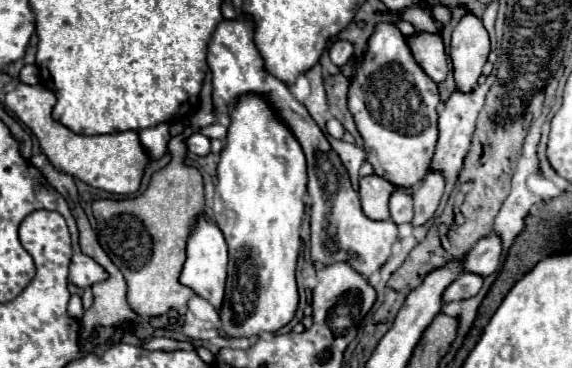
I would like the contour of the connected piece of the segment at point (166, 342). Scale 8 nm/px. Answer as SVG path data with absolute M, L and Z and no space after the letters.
M151 337L149 341L145 341L143 343L143 347L145 349L149 349L149 351L161 350L161 351L176 351L176 350L187 350L192 351L195 349L194 345L191 345L189 341L185 341L185 343L179 343L179 341L170 339L170 338L155 338Z

